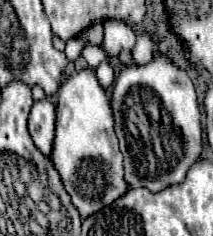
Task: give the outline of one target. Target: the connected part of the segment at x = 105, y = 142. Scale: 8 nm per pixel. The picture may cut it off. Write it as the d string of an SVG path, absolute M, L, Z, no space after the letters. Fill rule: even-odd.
M84 68L70 76L58 90L58 104L56 104L56 138L52 148L52 162L56 170L60 172L60 178L78 208L82 218L88 218L90 214L102 210L110 202L118 200L122 194L126 194L128 186L124 180L122 170L122 154L118 150L118 138L114 134L114 118L110 110L110 98L106 96L106 90L100 86L96 72L90 68ZM82 160L102 160L106 166L106 172L110 174L110 184L104 184L104 190L96 188L94 184L78 182L78 170Z

